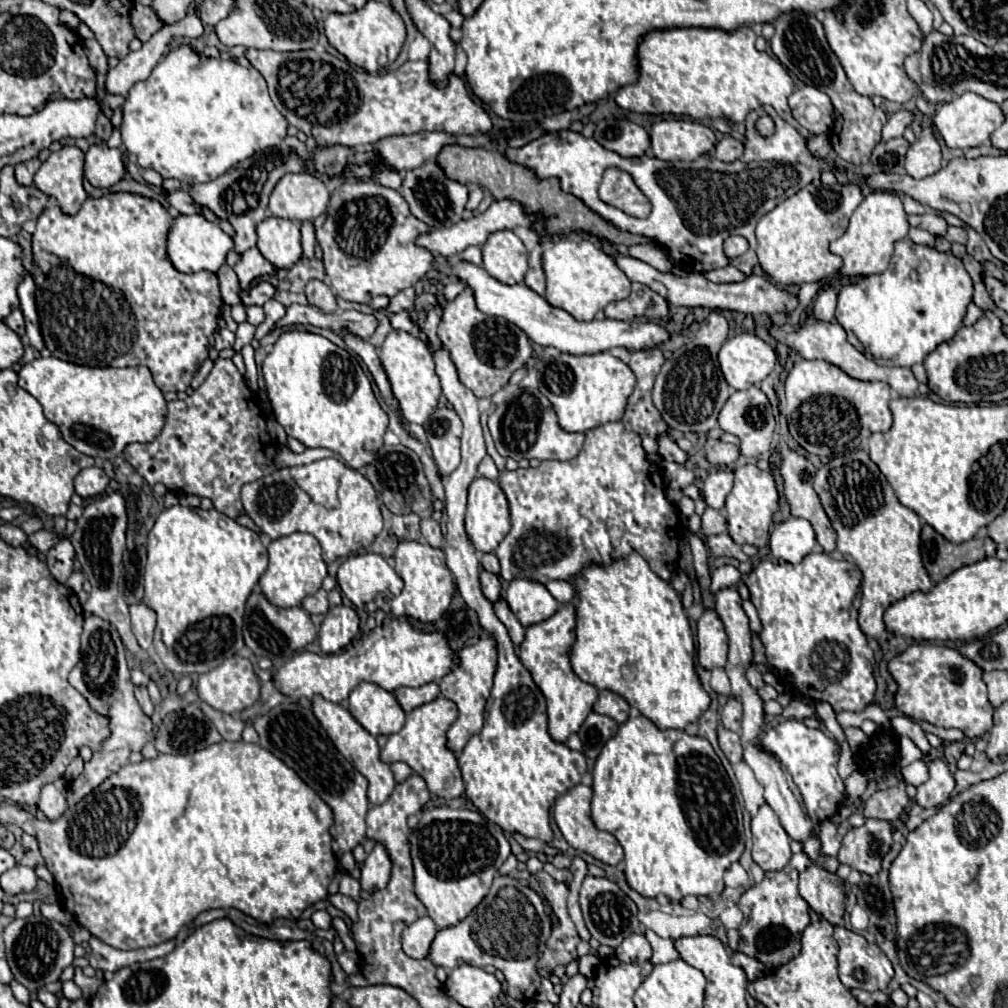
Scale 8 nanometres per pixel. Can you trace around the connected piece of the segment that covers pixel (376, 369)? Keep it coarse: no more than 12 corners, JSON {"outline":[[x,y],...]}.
{"outline":[[339,332],[353,352],[367,364],[375,384],[391,396],[377,350],[369,342]]}

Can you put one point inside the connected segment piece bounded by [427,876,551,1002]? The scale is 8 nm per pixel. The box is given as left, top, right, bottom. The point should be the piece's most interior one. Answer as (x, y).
(511, 922)

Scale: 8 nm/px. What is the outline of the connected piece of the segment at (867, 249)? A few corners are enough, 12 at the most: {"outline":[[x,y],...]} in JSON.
{"outline":[[871,192],[829,250],[839,276],[881,274],[909,230],[897,194]]}

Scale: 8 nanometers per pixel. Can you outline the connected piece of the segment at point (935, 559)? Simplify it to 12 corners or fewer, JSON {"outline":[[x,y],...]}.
{"outline":[[921,526],[923,566],[941,582],[985,558],[981,540],[953,544]]}

